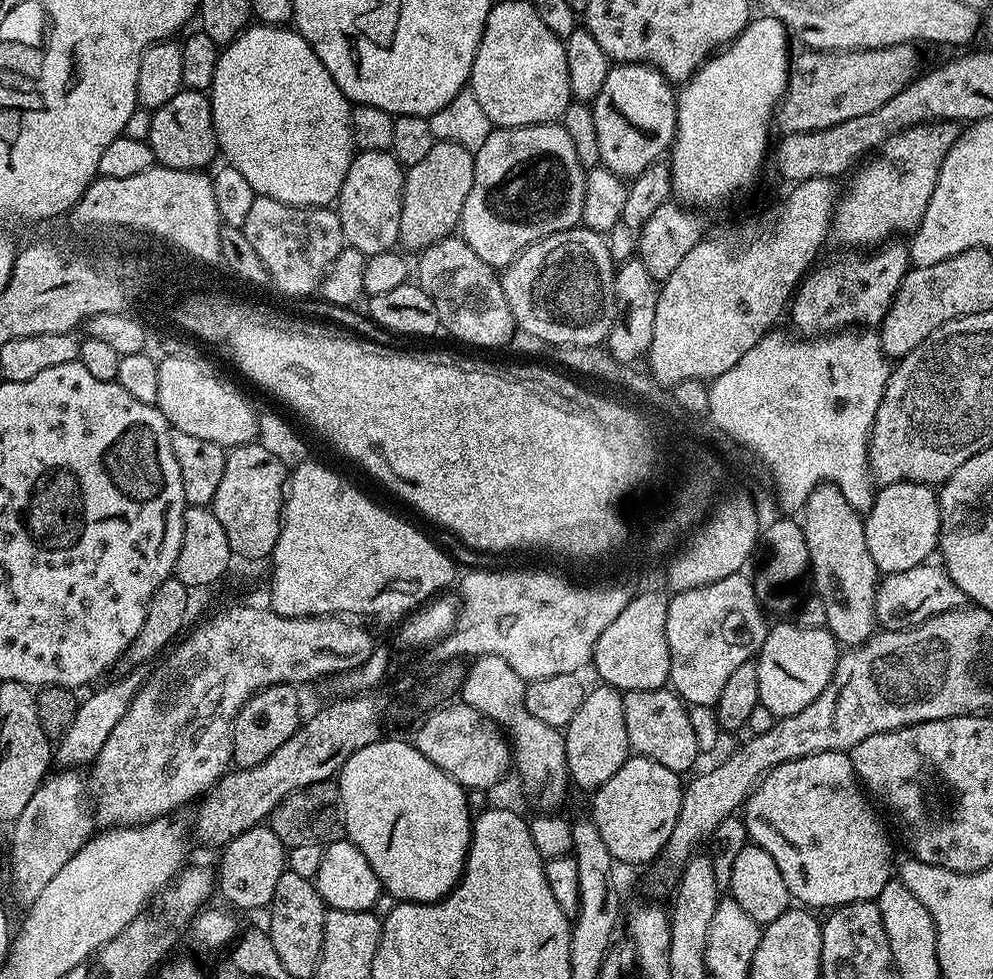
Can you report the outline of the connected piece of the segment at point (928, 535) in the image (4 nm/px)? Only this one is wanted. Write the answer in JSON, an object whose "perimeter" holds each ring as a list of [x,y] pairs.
{"perimeter":[[[894,482],[885,484],[875,493],[872,508],[864,516],[866,550],[874,558],[874,566],[884,574],[910,570],[925,563],[931,552],[937,551],[940,542],[940,498],[937,489],[931,484],[914,482]]]}

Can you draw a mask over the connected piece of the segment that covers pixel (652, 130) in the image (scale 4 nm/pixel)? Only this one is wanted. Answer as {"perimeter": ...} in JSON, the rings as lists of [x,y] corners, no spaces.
{"perimeter":[[[650,64],[609,67],[605,85],[591,101],[598,130],[600,164],[621,178],[635,178],[657,163],[676,139],[676,98],[673,85]]]}

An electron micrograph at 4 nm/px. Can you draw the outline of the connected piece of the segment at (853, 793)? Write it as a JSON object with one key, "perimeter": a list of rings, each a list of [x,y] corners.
{"perimeter":[[[815,752],[809,756],[803,756],[797,760],[787,760],[772,769],[759,784],[752,790],[751,796],[744,801],[742,805],[742,819],[748,827],[748,838],[751,843],[756,844],[774,862],[778,862],[778,870],[782,870],[782,878],[788,887],[789,897],[809,909],[824,908],[823,910],[835,910],[841,904],[856,904],[860,900],[875,901],[882,889],[884,889],[889,880],[894,876],[894,860],[892,864],[892,844],[888,841],[888,836],[884,833],[884,828],[880,825],[880,820],[876,817],[877,809],[868,805],[869,797],[862,791],[862,785],[856,779],[856,771],[852,769],[852,758],[848,752]]]}

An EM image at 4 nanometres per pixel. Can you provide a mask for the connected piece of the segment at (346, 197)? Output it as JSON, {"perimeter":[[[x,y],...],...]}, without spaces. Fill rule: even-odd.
{"perimeter":[[[357,151],[353,155],[338,197],[342,234],[347,247],[358,250],[367,258],[391,252],[400,244],[405,175],[405,169],[391,151]]]}

